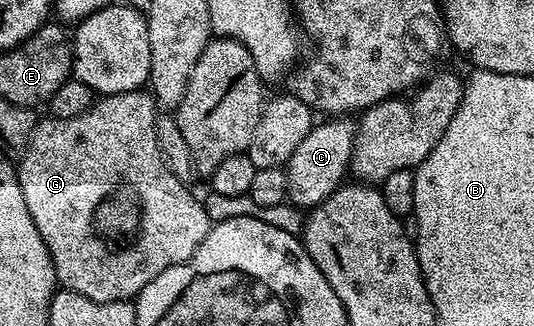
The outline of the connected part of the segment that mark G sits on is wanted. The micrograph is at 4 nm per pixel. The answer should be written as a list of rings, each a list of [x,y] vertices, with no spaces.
[[[140,90],[104,96],[96,99],[88,112],[77,114],[77,118],[40,119],[33,130],[33,138],[29,142],[27,153],[17,164],[21,194],[25,194],[25,206],[29,206],[33,226],[37,226],[37,234],[41,234],[41,238],[49,250],[56,281],[66,291],[81,294],[98,304],[118,300],[134,301],[138,297],[139,291],[145,286],[149,286],[149,282],[153,282],[153,278],[157,278],[157,274],[161,274],[161,270],[169,270],[169,266],[186,264],[188,258],[201,246],[208,230],[213,227],[213,220],[207,217],[207,212],[199,205],[198,198],[187,189],[188,185],[184,181],[177,178],[177,174],[173,174],[173,170],[167,165],[167,160],[161,154],[161,146],[157,146],[156,115],[157,105],[150,91]]]

